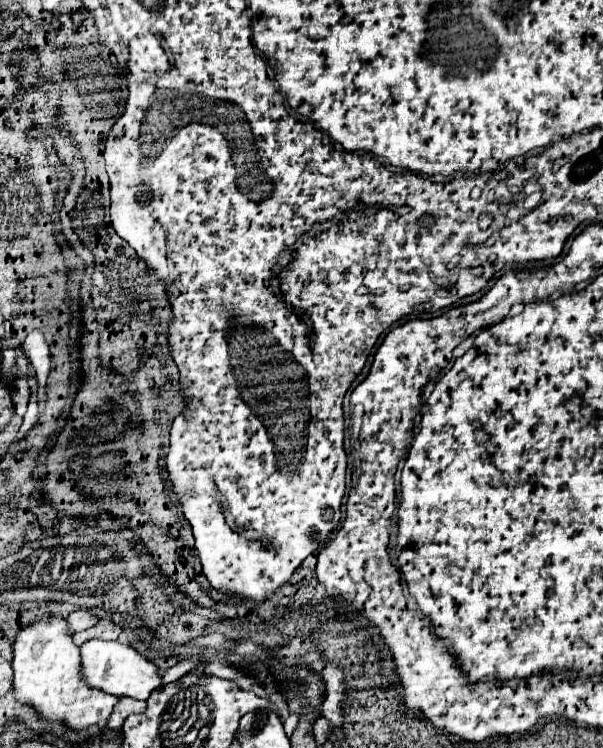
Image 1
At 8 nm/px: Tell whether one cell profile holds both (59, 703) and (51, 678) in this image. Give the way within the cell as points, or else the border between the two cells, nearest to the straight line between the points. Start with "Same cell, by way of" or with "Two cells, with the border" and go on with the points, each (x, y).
Same cell, by way of (51, 691)

